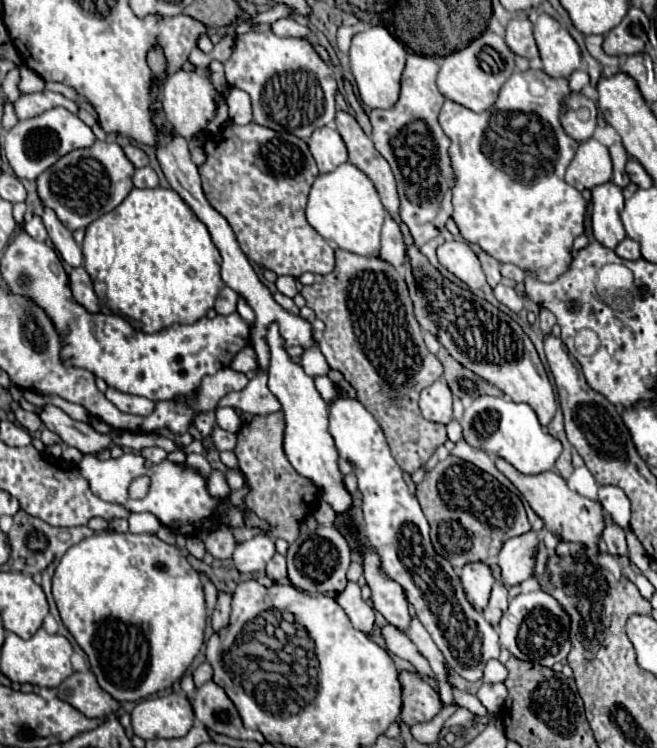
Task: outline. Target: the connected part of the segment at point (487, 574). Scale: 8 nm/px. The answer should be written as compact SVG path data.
M484 562L466 564L462 568L460 580L462 580L464 594L466 594L468 602L472 604L472 608L482 612L486 608L486 604L488 604L490 590L492 590L492 584L494 584L490 568Z

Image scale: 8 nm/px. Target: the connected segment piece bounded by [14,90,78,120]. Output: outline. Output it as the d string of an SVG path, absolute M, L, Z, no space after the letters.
M50 90L32 92L32 94L20 94L20 98L14 102L14 112L16 112L18 120L28 120L28 118L34 118L34 116L38 116L44 110L54 108L54 106L64 106L66 110L78 114L76 102L68 100L64 94L50 92Z

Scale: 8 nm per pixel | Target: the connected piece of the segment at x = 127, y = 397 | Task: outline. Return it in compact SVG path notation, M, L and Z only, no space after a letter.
M110 386L106 390L106 398L114 406L118 406L118 410L128 412L128 414L150 414L150 410L154 410L152 400L142 398L142 396L134 396L134 394L126 394L126 392L120 392L120 390L110 388Z

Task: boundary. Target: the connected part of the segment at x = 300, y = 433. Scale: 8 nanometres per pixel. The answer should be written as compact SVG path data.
M272 322L266 328L266 344L270 348L270 364L268 364L268 388L280 400L282 412L286 416L286 432L284 432L284 452L290 464L298 474L310 478L318 490L322 490L320 498L326 500L336 514L344 514L352 506L352 496L342 486L342 474L338 470L338 452L334 450L334 440L328 432L328 406L320 392L314 386L314 378L310 378L304 368L290 358L284 346L284 338L278 332L278 324Z

